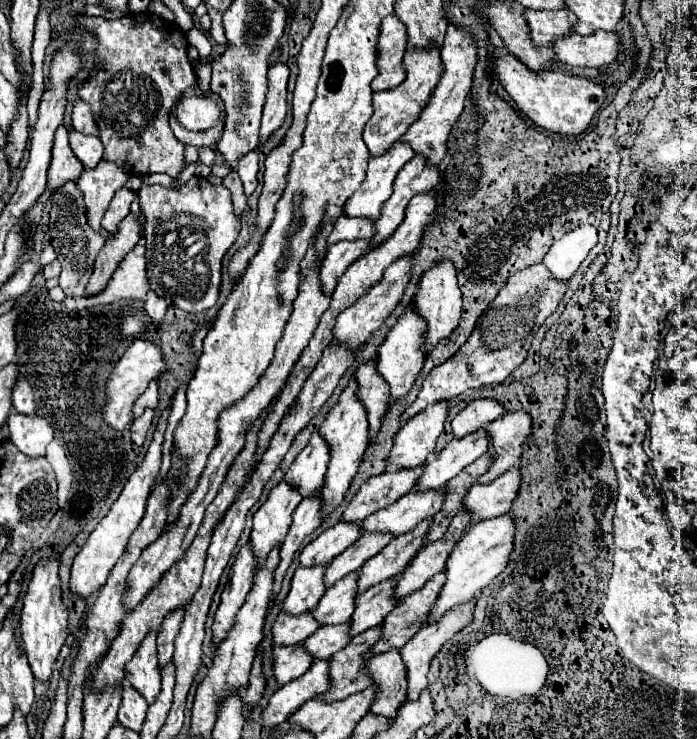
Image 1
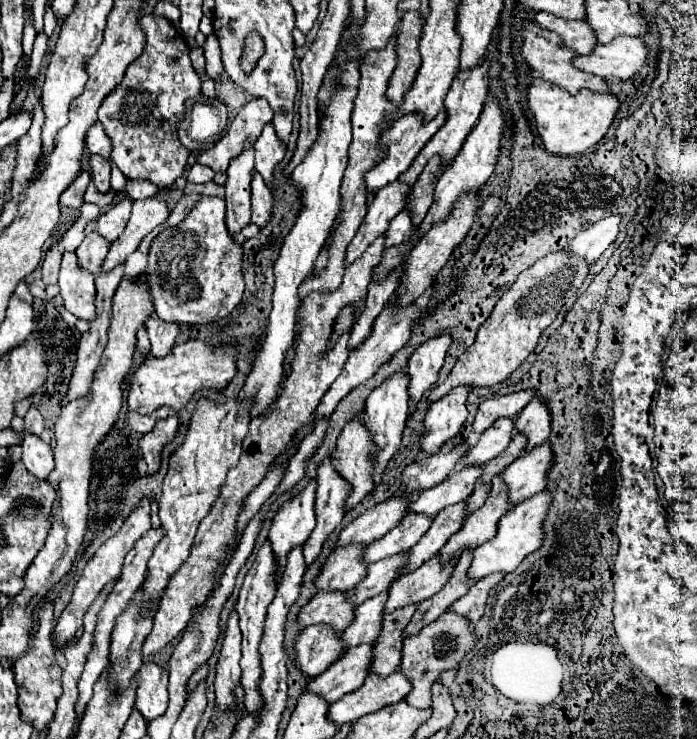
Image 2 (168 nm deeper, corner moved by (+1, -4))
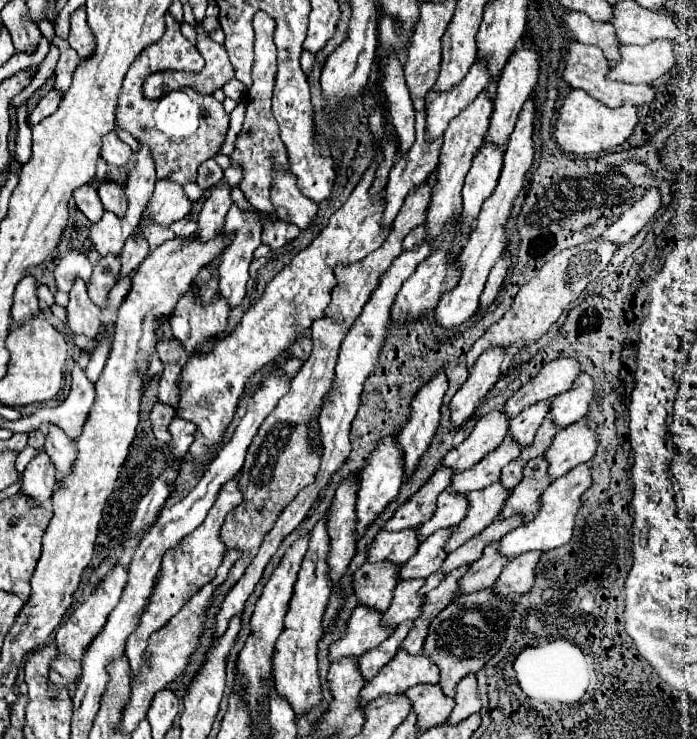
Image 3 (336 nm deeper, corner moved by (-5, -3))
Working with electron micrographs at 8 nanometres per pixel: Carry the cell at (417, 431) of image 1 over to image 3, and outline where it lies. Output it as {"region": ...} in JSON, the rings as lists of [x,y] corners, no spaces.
{"region":[[[489,349],[477,359],[469,379],[461,385],[461,389],[453,395],[449,403],[449,411],[451,411],[449,421],[453,427],[461,427],[477,411],[479,401],[489,393],[489,389],[499,379],[499,367],[505,355],[507,351],[503,349]]]}

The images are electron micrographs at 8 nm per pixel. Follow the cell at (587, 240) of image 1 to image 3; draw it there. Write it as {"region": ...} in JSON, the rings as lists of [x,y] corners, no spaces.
{"region":[[[657,189],[647,191],[647,195],[641,201],[637,201],[631,209],[627,209],[597,239],[599,241],[611,241],[615,245],[625,245],[633,235],[637,235],[649,223],[649,219],[659,209],[659,201],[661,201],[661,197],[659,197],[659,191]]]}

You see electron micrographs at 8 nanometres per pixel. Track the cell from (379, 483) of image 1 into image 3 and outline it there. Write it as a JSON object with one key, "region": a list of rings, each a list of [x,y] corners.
{"region":[[[491,411],[481,417],[471,431],[471,435],[455,449],[445,453],[441,459],[441,467],[449,467],[453,473],[473,467],[481,461],[489,451],[497,449],[507,435],[507,417],[501,411]]]}

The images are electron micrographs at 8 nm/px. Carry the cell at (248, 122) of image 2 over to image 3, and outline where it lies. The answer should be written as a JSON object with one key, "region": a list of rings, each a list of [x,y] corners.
{"region":[[[259,11],[253,19],[255,27],[255,47],[253,47],[253,87],[247,91],[247,107],[245,107],[245,121],[243,129],[235,139],[235,151],[229,155],[231,157],[231,167],[239,167],[243,171],[243,179],[239,183],[239,189],[245,193],[247,201],[259,209],[259,211],[275,211],[269,199],[269,183],[271,183],[271,169],[289,169],[287,165],[287,151],[283,149],[283,141],[279,137],[279,125],[271,113],[271,91],[275,85],[275,59],[277,59],[277,49],[273,43],[273,31],[275,31],[275,21]]]}

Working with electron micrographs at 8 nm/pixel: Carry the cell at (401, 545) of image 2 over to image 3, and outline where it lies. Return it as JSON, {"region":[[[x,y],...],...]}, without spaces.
{"region":[[[443,491],[437,497],[437,509],[435,509],[433,517],[415,529],[417,531],[417,539],[425,541],[431,533],[457,525],[463,519],[465,509],[467,509],[465,495],[455,495],[455,493]]]}

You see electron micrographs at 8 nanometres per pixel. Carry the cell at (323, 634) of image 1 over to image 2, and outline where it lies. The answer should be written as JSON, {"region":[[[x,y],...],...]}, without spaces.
{"region":[[[385,592],[357,606],[353,624],[343,632],[343,640],[347,642],[347,646],[373,642],[377,638],[377,630],[381,630],[383,608],[385,608]]]}

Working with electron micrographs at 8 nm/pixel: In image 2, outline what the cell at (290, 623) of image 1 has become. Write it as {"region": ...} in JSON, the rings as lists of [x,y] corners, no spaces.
{"region":[[[317,592],[315,598],[303,606],[301,614],[299,614],[299,622],[301,626],[313,626],[313,624],[331,624],[335,630],[345,630],[345,626],[349,626],[349,622],[353,620],[353,610],[355,606],[349,606],[349,602],[345,602],[345,594],[349,592]]]}

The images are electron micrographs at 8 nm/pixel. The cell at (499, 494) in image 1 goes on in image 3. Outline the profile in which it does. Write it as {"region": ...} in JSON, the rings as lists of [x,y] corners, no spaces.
{"region":[[[587,419],[557,431],[551,447],[543,453],[549,463],[551,481],[565,475],[569,469],[587,463],[595,455],[597,435],[587,427]]]}

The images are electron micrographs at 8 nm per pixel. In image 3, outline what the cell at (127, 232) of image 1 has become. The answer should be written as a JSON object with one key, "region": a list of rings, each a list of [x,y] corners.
{"region":[[[157,181],[155,193],[147,205],[149,217],[155,225],[169,227],[171,223],[183,219],[191,209],[191,201],[185,197],[183,189],[171,181]]]}

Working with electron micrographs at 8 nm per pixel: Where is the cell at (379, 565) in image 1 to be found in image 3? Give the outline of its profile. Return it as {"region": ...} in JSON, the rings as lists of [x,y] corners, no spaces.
{"region":[[[493,483],[485,489],[467,493],[467,505],[469,505],[467,515],[463,517],[461,523],[455,525],[451,537],[443,545],[443,551],[447,551],[447,553],[455,551],[459,545],[463,545],[463,541],[467,541],[469,537],[477,535],[487,525],[491,525],[495,521],[495,517],[499,515],[499,509],[501,509],[503,501],[507,499],[507,495],[509,495],[509,491],[503,489],[499,483]]]}

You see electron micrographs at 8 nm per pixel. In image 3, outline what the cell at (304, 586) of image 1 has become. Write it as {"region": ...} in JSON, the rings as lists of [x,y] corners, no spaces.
{"region":[[[403,529],[397,533],[379,531],[377,537],[367,545],[369,563],[403,563],[415,555],[419,541],[415,541],[415,529]]]}

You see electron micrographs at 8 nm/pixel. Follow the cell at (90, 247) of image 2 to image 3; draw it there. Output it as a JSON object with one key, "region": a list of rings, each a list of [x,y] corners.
{"region":[[[109,253],[93,265],[93,273],[91,273],[91,279],[87,285],[87,293],[101,309],[107,303],[107,293],[115,285],[115,277],[119,277],[119,257],[117,255]]]}

